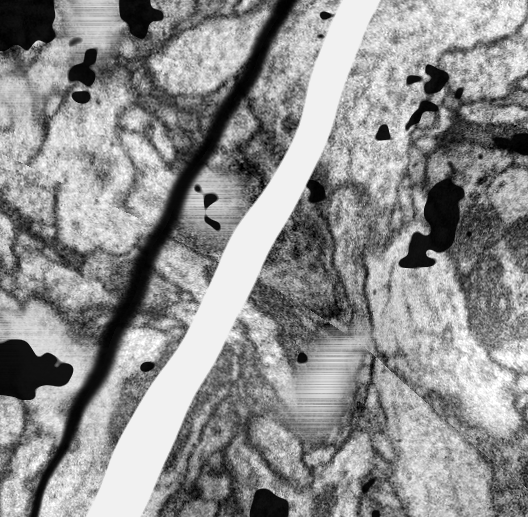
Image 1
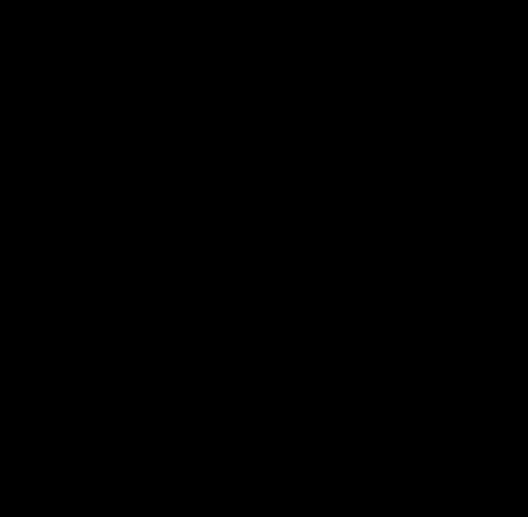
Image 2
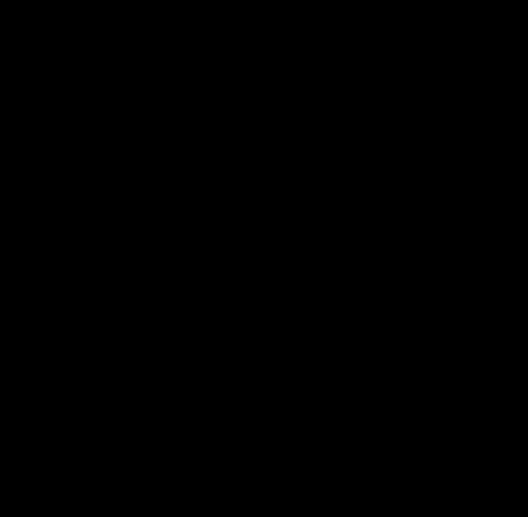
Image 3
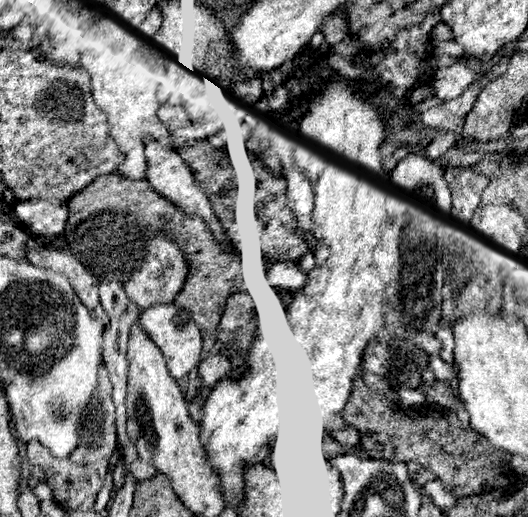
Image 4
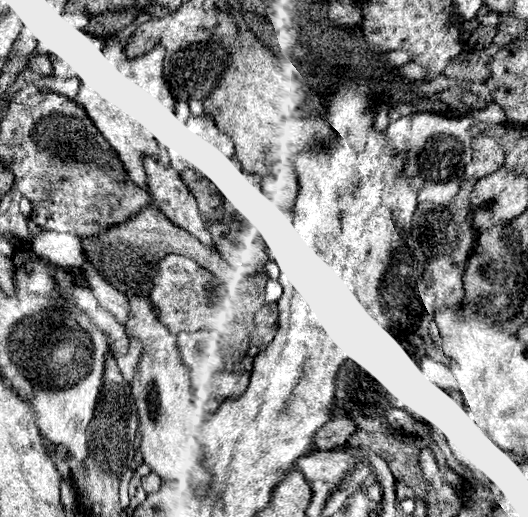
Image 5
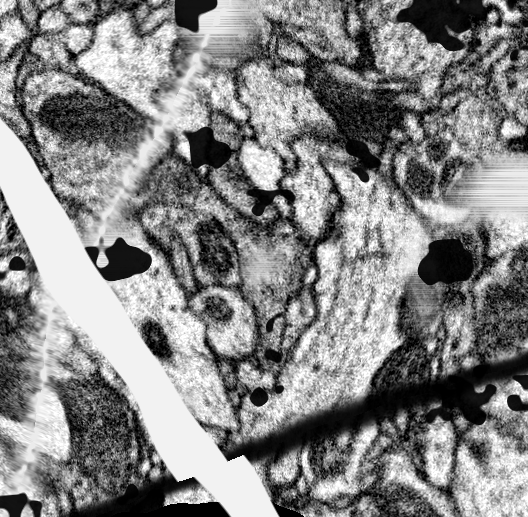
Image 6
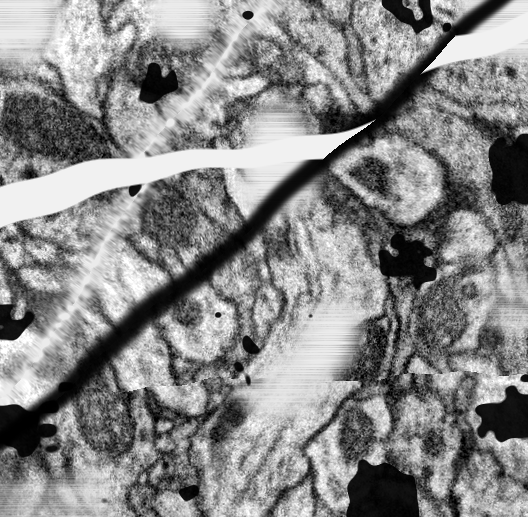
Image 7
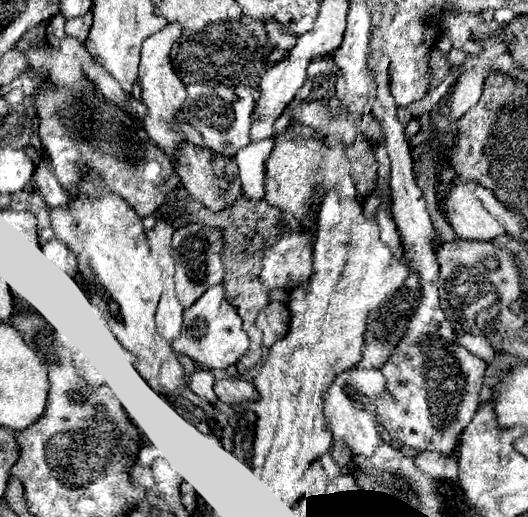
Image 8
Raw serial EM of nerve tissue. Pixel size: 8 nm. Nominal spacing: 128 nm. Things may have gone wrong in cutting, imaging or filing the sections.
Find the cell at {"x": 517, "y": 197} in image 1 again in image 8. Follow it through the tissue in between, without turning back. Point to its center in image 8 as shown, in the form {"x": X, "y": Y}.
{"x": 469, "y": 221}

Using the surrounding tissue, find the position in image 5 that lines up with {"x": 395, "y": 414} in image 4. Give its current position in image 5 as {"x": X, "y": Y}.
{"x": 366, "y": 427}

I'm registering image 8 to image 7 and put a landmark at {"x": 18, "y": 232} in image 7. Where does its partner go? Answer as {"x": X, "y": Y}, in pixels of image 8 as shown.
{"x": 45, "y": 194}

